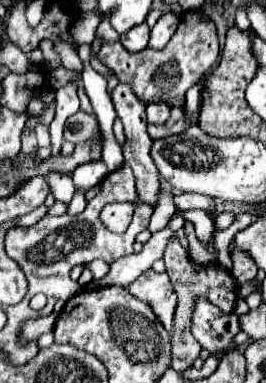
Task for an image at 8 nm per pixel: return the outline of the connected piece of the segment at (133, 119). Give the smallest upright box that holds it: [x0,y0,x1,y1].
[112,84,160,208]

